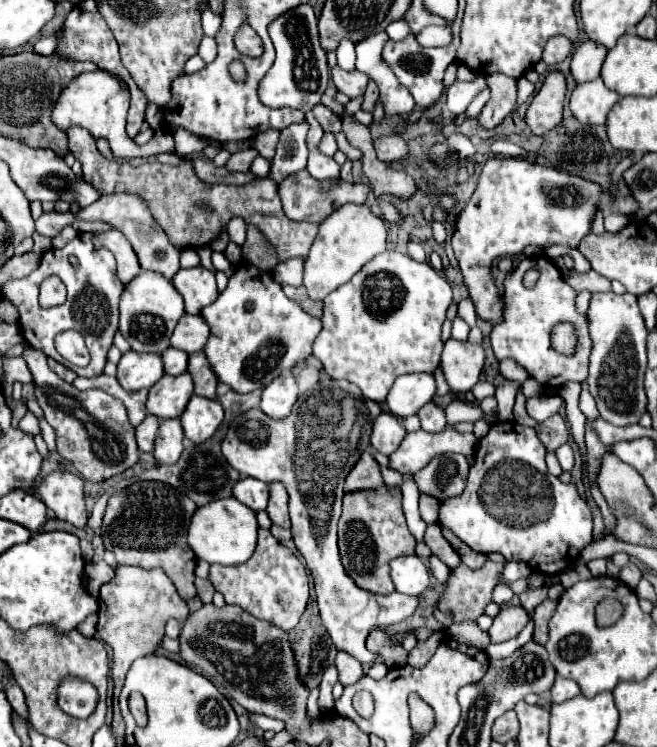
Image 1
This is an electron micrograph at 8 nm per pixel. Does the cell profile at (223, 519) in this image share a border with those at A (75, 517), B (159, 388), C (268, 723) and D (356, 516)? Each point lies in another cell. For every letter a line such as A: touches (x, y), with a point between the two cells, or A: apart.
A: apart
B: apart
C: apart
D: apart

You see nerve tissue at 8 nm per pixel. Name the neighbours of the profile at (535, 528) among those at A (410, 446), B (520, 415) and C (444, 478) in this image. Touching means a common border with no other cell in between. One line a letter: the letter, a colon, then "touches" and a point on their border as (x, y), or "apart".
A: touches (474, 448)
B: touches (523, 424)
C: touches (463, 490)

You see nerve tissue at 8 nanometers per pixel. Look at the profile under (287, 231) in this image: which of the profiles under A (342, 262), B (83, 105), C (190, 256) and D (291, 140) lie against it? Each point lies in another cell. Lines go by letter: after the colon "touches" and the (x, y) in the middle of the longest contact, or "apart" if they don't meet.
A: touches (313, 242)
B: touches (84, 128)
C: touches (189, 247)
D: touches (272, 178)

